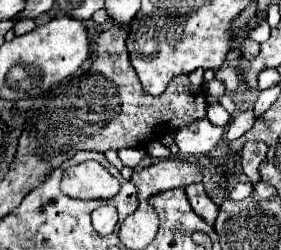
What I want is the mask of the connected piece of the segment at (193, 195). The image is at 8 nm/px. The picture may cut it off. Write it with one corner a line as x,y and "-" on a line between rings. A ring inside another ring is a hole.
195,183
195,185
189,185
185,191
187,191
187,199
189,199
193,211
195,211
207,225
213,227
213,225
215,225
215,219
217,219
217,215
219,215
219,207
207,197
203,185
201,185
201,183

